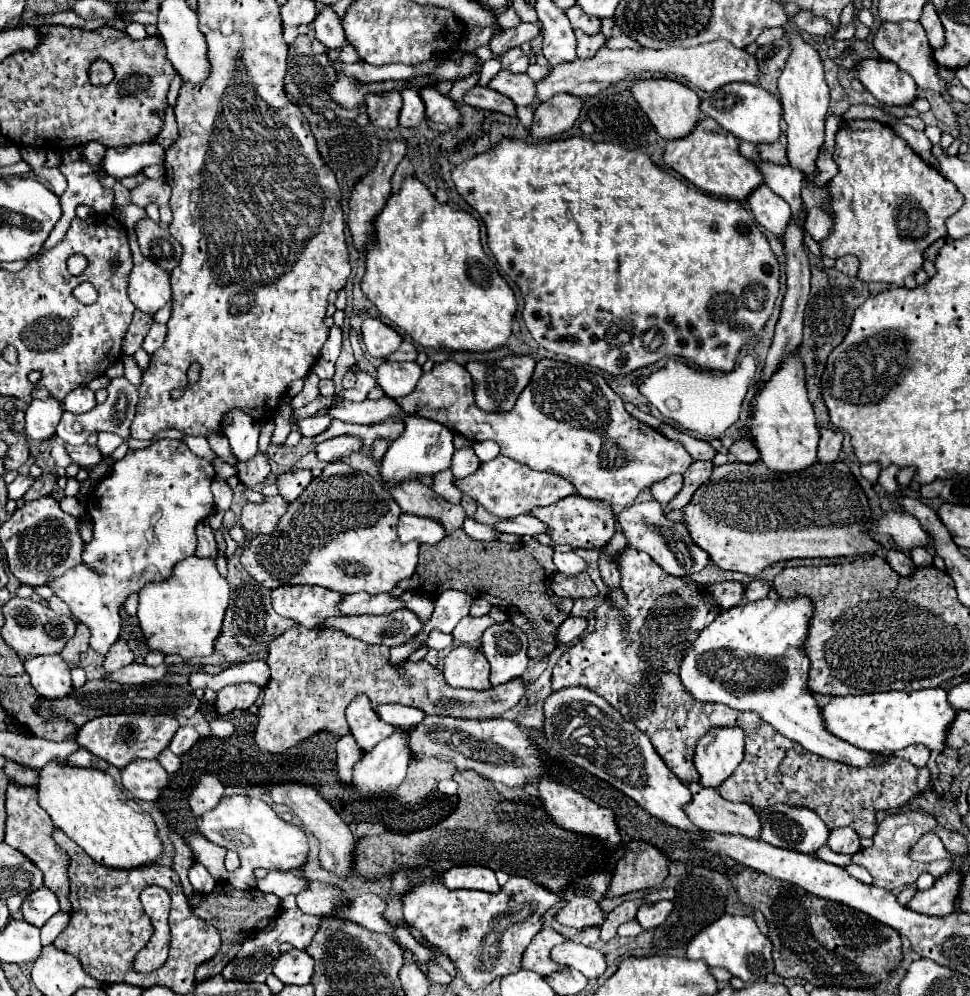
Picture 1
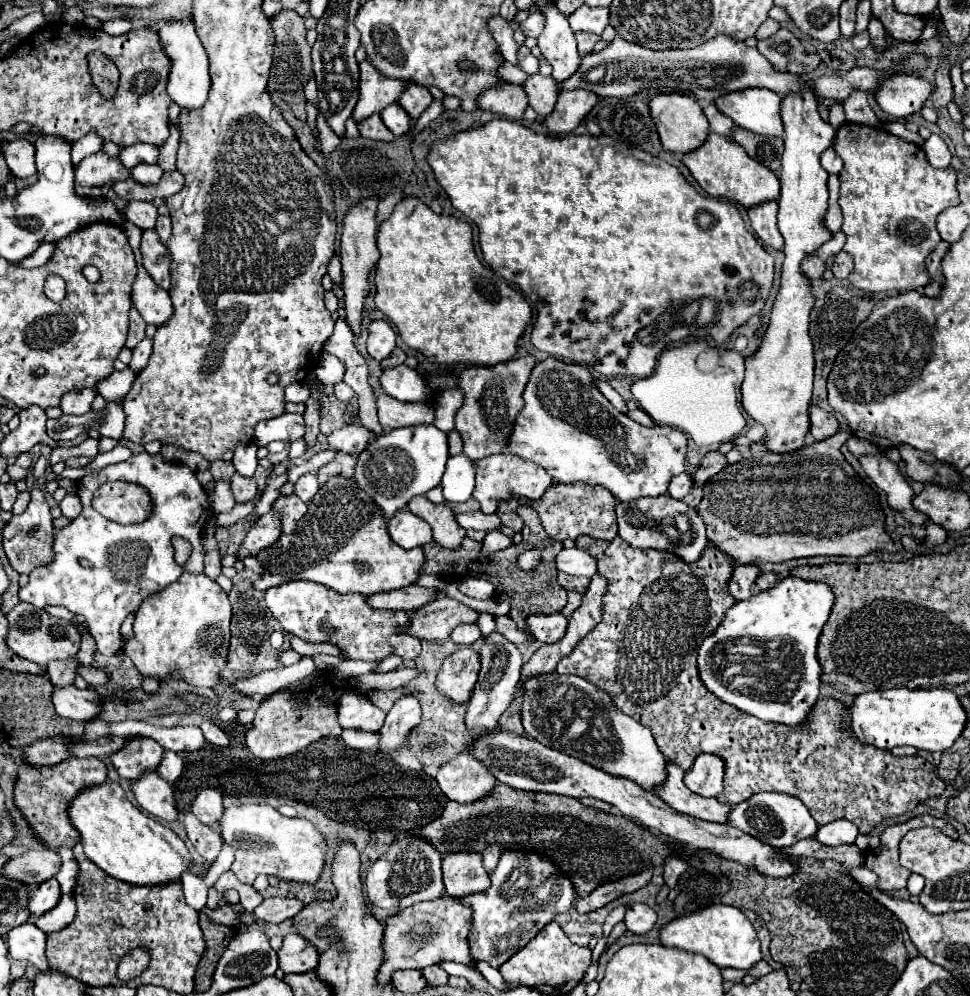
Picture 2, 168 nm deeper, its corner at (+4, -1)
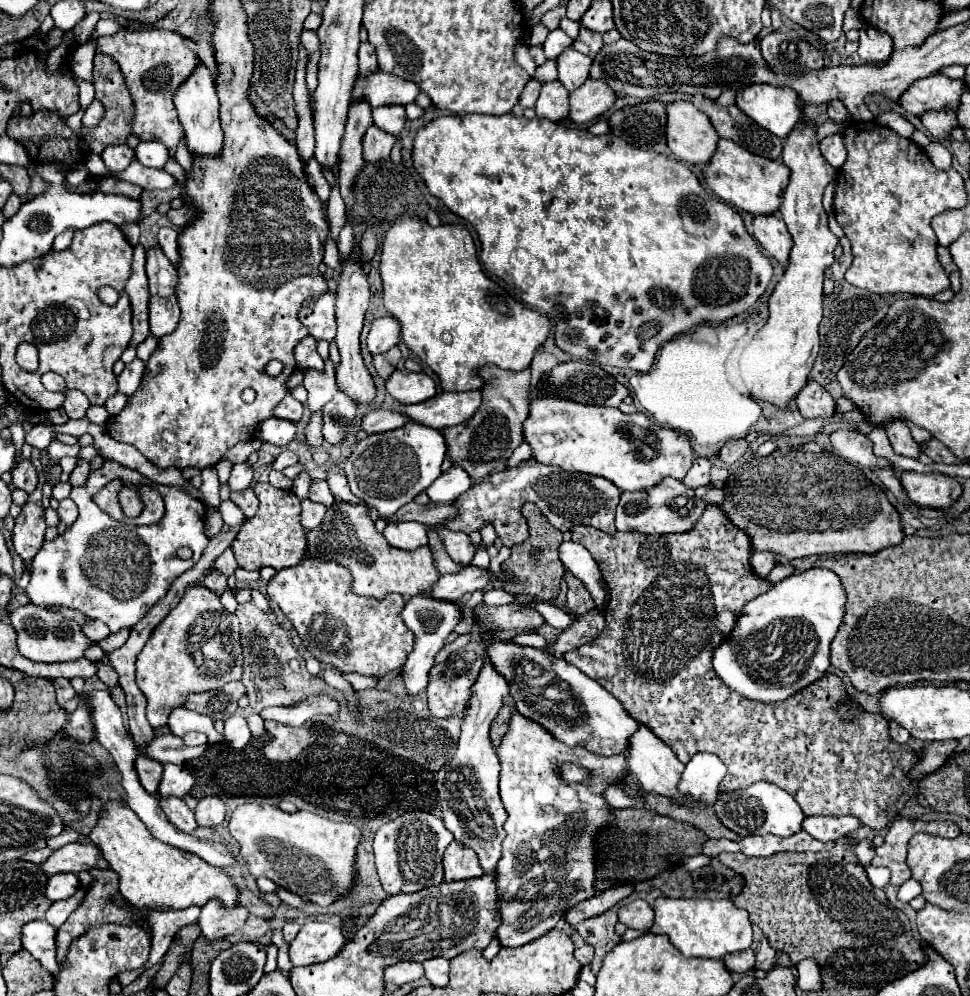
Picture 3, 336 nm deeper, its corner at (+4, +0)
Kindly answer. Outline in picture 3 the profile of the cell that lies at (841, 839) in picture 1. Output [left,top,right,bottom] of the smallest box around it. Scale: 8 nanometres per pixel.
[804,816,860,842]

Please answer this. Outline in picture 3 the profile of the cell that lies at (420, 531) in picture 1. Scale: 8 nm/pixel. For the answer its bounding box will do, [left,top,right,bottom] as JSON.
[384,522,428,550]

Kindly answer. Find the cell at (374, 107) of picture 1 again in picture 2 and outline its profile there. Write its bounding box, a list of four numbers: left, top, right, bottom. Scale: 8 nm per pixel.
[358,113,396,141]

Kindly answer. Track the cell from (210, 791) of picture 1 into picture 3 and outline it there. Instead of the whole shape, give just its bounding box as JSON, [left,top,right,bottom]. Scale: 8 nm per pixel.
[194,796,226,828]

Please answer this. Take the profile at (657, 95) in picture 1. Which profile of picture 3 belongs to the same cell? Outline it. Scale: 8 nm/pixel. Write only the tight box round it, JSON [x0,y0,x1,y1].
[666,100,716,164]

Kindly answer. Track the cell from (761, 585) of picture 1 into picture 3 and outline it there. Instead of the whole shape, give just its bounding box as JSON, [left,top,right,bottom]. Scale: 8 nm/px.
[766,564,794,584]

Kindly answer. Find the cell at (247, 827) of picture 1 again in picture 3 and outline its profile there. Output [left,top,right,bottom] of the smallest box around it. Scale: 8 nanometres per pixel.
[230,804,360,908]

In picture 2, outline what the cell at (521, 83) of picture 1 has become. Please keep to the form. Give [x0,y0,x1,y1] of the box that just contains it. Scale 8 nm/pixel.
[524,75,560,119]

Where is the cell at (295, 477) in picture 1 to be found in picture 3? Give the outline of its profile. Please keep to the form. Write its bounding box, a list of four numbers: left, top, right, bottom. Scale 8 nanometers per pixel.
[310,480,334,506]

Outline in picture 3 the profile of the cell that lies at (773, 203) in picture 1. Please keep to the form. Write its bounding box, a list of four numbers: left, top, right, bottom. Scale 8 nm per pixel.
[752,214,792,266]

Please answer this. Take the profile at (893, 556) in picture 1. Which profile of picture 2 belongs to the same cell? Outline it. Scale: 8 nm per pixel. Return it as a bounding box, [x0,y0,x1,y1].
[698,429,896,563]

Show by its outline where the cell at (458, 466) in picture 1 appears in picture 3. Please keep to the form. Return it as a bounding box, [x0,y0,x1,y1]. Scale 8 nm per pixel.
[426,466,472,504]

